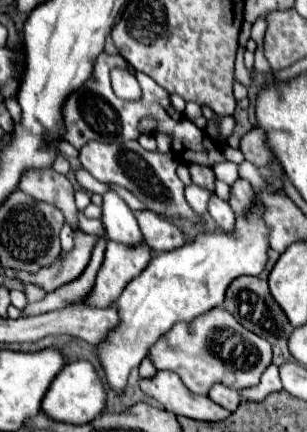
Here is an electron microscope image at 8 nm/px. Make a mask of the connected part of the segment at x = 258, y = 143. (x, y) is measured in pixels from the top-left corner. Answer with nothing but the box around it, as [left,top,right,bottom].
[240,129,274,167]

